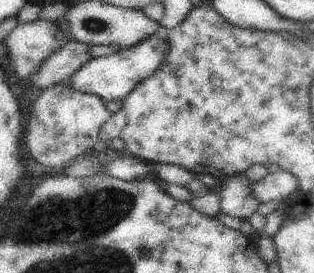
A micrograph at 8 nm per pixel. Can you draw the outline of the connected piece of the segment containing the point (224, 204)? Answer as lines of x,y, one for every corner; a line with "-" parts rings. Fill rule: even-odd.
245,175
223,179
219,215
230,215
241,220
248,220
258,209
259,201
251,194
253,184

